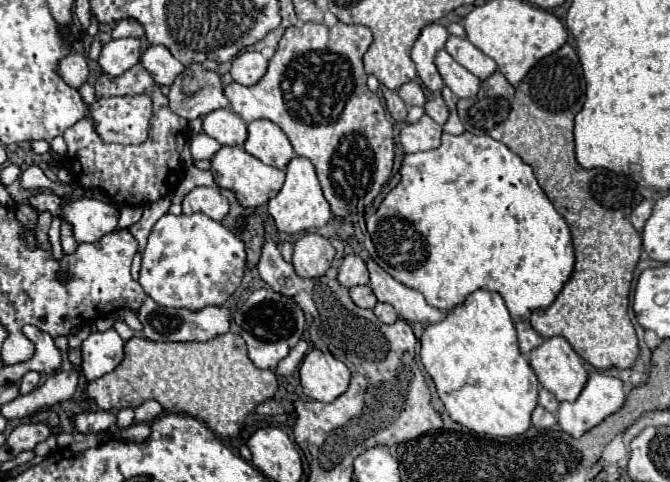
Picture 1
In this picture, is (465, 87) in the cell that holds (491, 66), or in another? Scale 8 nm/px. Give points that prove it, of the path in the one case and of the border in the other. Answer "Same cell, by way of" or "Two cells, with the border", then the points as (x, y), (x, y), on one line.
Two cells, with the border (444, 48), (459, 65), (465, 67), (467, 71), (473, 73), (482, 82)

